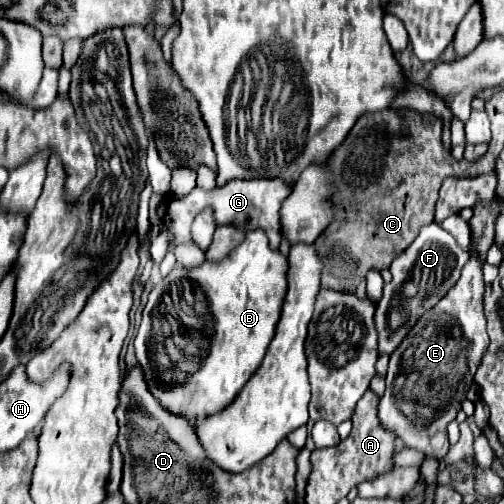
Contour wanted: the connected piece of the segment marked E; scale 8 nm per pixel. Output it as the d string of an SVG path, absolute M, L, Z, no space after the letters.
M470 242L468 252L470 260L462 268L456 286L416 322L410 334L392 352L386 374L386 392L378 406L382 426L394 430L408 448L422 450L436 460L444 460L450 450L446 426L456 418L460 402L466 398L490 342L482 312L484 262L478 258L474 242Z

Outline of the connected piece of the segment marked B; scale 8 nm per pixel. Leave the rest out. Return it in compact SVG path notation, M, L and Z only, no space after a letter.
M248 230L246 240L236 246L222 262L204 262L196 268L174 268L158 282L142 312L142 324L134 340L136 358L144 370L148 390L174 416L184 416L192 426L198 418L208 418L224 410L260 366L274 336L286 294L288 260L270 250L262 230Z

